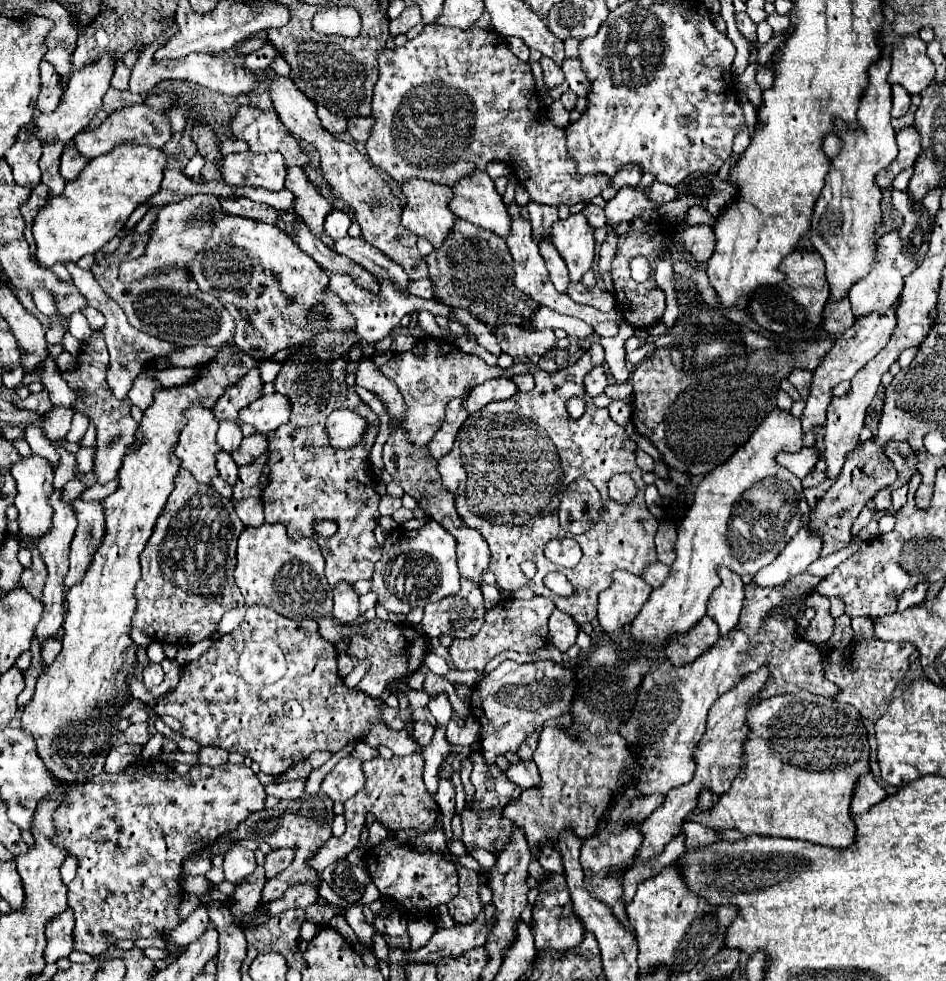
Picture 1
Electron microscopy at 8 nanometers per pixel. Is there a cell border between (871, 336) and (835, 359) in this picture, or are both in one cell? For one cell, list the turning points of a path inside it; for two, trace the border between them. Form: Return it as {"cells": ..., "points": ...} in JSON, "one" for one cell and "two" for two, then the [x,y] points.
{"cells":"one","points":[[873,337]]}

